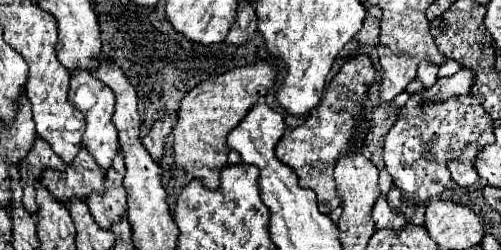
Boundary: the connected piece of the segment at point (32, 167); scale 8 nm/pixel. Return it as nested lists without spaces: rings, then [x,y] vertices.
[[[35,138],[29,154],[19,162],[19,174],[21,174],[21,188],[23,188],[23,204],[27,212],[35,212],[35,188],[33,182],[41,178],[43,168],[57,168],[63,170],[65,162],[53,152],[51,144],[43,138]]]

